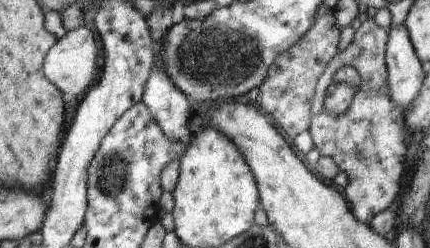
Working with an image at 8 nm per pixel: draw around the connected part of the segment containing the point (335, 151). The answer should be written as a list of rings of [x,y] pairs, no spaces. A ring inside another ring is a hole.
[[[367,19],[361,23],[361,27],[355,33],[354,41],[336,57],[333,57],[332,62],[325,69],[323,76],[316,86],[316,94],[313,97],[312,104],[312,124],[309,127],[314,148],[319,151],[321,156],[329,156],[339,168],[339,172],[345,173],[349,177],[349,185],[343,189],[343,195],[346,201],[352,205],[353,217],[356,217],[365,223],[369,224],[373,217],[385,212],[387,207],[395,201],[401,179],[403,179],[403,171],[406,171],[403,161],[405,161],[405,151],[407,151],[407,143],[411,143],[411,137],[407,133],[405,127],[404,113],[401,107],[389,97],[388,86],[388,65],[387,65],[387,46],[388,46],[389,29],[384,29],[377,26],[376,23]],[[350,66],[357,69],[357,73],[361,77],[360,89],[355,93],[351,105],[347,107],[347,111],[341,117],[331,117],[329,113],[325,113],[323,109],[323,99],[325,98],[325,89],[329,87],[333,75],[341,69],[341,67]]]

